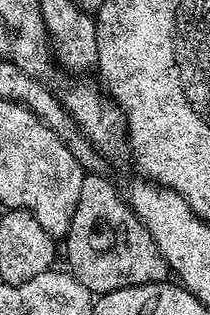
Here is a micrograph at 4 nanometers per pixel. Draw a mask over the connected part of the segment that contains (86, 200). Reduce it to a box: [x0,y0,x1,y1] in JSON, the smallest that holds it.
[64,172,172,296]

